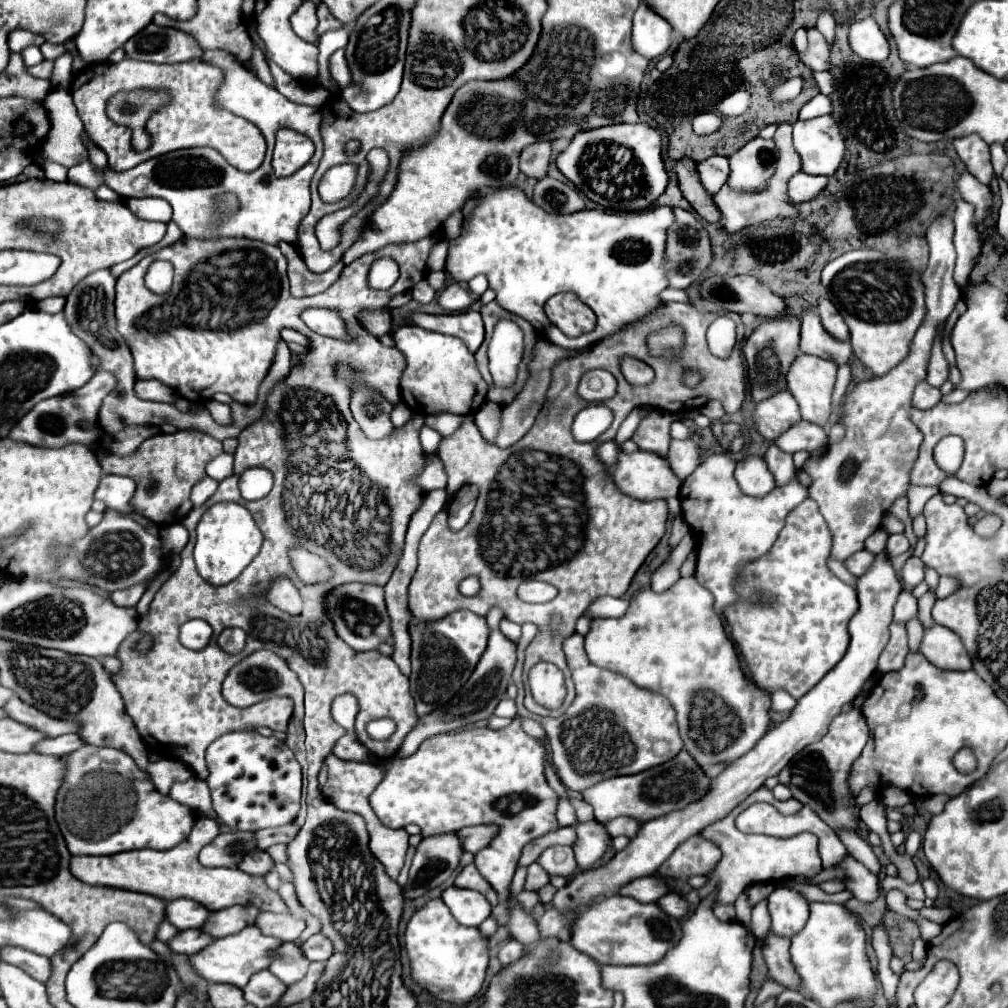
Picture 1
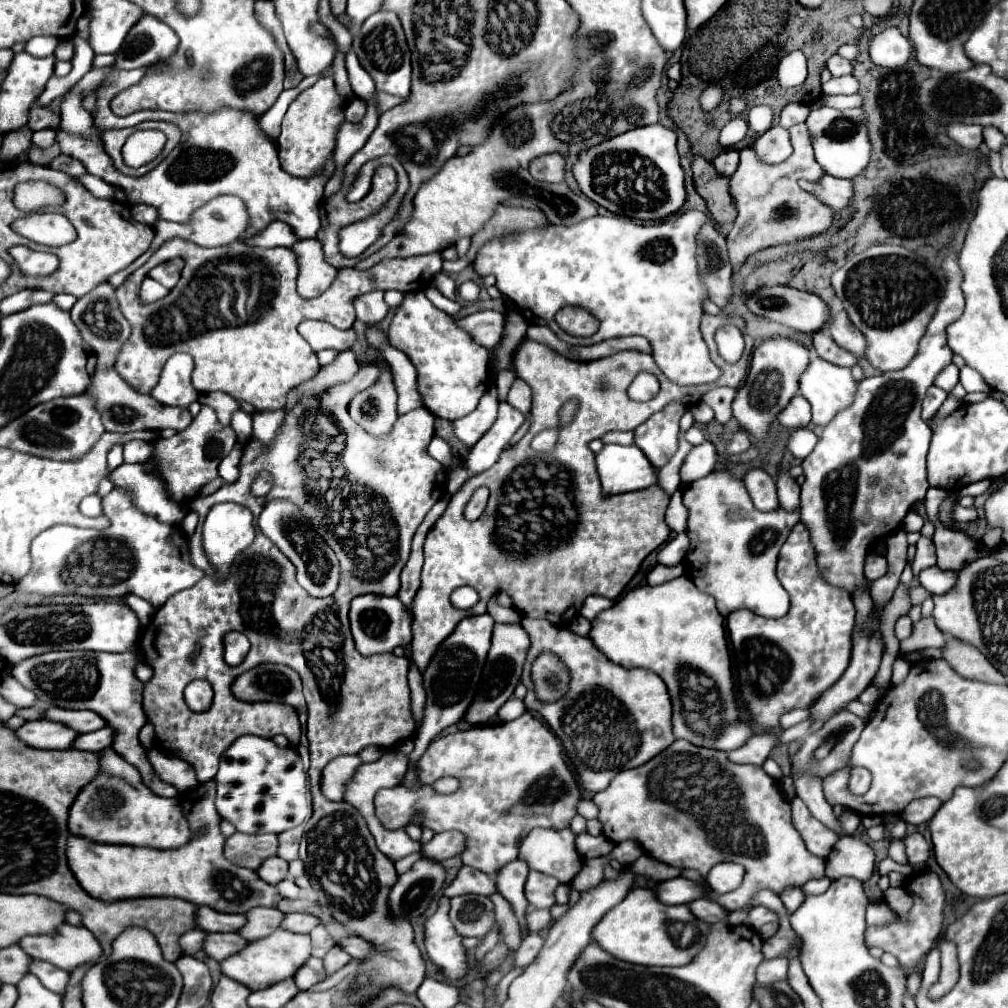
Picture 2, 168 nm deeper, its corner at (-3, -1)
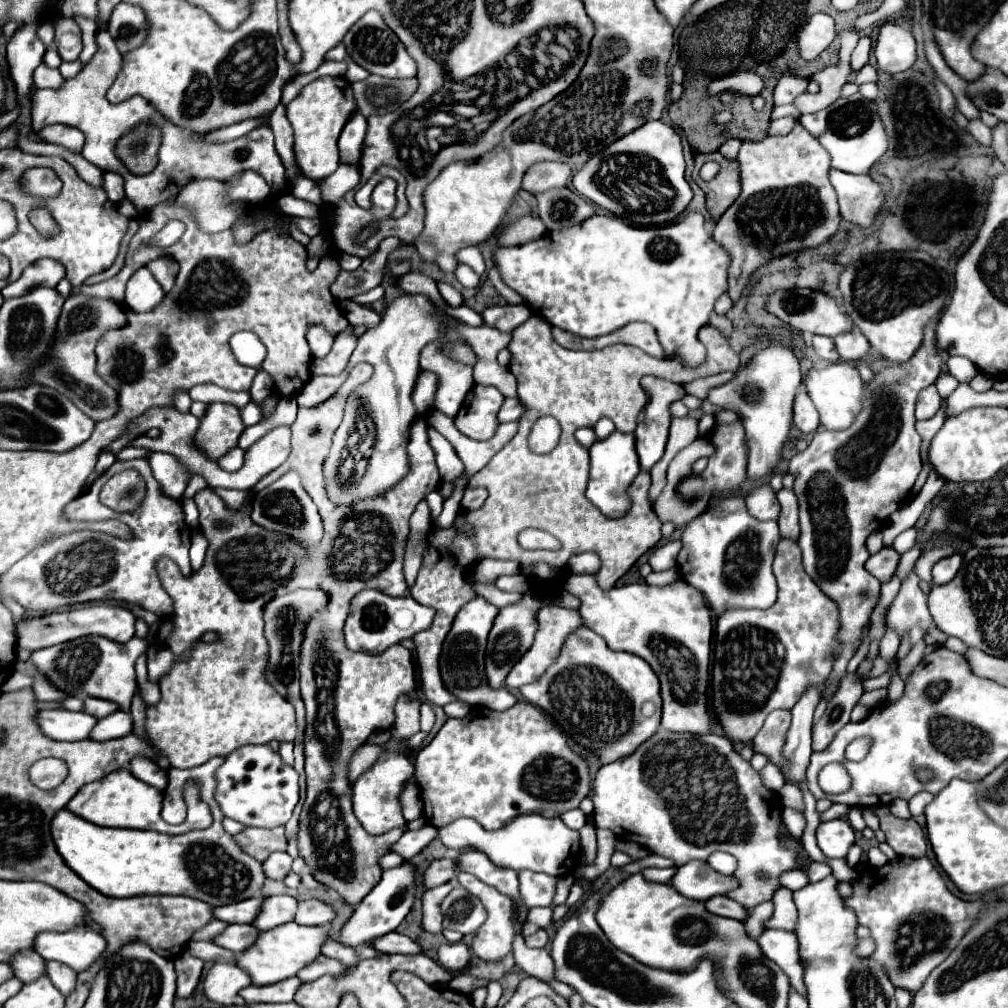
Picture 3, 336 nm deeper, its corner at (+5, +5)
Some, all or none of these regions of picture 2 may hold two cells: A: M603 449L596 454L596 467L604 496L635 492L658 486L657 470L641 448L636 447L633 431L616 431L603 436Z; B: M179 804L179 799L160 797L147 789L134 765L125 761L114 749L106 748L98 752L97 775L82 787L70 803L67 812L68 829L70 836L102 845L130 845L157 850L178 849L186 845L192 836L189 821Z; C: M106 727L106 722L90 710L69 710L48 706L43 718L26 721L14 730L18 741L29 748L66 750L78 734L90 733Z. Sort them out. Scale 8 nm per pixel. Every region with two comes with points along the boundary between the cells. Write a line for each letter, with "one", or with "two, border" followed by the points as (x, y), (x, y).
A: two, border (604, 444), (619, 444), (634, 444)
B: one
C: two, border (43, 718), (66, 724), (78, 733)

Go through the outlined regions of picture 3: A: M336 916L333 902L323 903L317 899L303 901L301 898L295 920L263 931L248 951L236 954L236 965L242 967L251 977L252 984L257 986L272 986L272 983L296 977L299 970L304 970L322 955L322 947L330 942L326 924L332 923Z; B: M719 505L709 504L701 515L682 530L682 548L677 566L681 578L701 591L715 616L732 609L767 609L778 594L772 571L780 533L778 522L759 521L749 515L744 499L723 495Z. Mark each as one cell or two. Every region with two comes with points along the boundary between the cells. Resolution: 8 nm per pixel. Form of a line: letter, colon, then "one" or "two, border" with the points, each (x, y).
A: two, border (293, 921), (307, 925), (325, 926)
B: one

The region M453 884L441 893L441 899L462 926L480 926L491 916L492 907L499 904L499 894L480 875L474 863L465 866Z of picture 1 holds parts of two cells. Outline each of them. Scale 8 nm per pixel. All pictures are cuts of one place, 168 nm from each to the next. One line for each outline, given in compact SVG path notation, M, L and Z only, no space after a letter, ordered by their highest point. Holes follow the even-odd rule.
M474 863L465 866L459 874L457 874L453 884L456 888L472 889L480 892L486 900L490 902L491 906L499 904L499 894L496 893L489 882L480 875Z
M451 885L441 894L442 901L462 926L478 927L491 916L493 906L476 890Z

